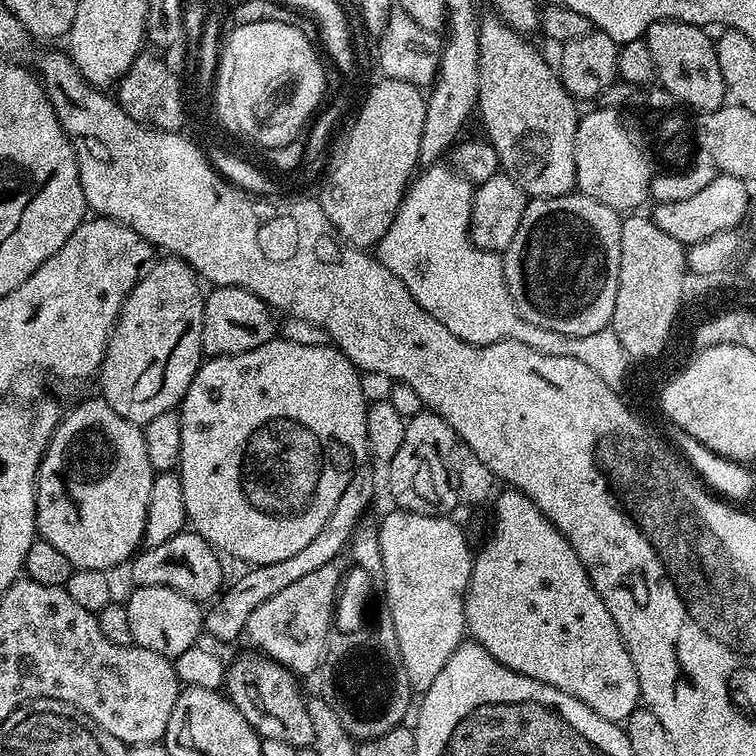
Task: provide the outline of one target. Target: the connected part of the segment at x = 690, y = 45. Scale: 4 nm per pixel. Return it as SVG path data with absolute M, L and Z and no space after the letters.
M659 20L648 28L646 39L650 54L654 57L656 79L659 87L665 88L673 95L676 102L684 103L688 108L696 108L697 113L716 111L726 104L722 70L718 70L718 54L713 37L707 36L705 29L698 24L687 24L677 20Z

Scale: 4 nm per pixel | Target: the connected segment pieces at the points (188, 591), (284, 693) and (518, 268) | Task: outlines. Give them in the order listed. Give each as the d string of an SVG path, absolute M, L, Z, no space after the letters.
M185 530L170 538L170 542L162 542L162 546L144 548L131 561L133 580L131 583L136 586L166 586L178 590L191 600L211 601L225 583L224 568L220 565L220 560L222 561L221 553L217 552L207 540L203 540L195 530Z
M263 654L255 655L240 656L227 665L223 691L262 738L279 738L290 742L297 750L309 747L314 738L314 722L310 722L305 693L300 693L301 681L295 672L283 668L277 660Z
M571 192L564 196L535 197L529 199L526 214L522 214L522 223L518 226L518 234L514 234L514 242L502 254L506 286L516 303L516 310L526 322L534 326L542 326L546 330L554 330L567 336L585 336L594 334L594 330L609 327L614 314L614 302L618 294L618 270L620 269L620 221L621 213L615 212L610 206L602 206L602 202L592 199L581 192Z

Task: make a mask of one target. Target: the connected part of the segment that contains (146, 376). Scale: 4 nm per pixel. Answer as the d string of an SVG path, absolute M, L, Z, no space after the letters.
M157 259L130 290L116 325L112 327L112 337L108 340L98 373L100 388L104 391L101 392L102 399L115 412L141 426L148 424L150 418L158 418L158 414L171 412L179 405L202 363L200 343L205 293L200 292L201 281L185 260L164 259L168 260Z

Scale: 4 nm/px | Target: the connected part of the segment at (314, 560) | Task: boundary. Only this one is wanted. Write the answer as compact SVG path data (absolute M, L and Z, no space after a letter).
M364 466L357 467L350 482L346 482L346 490L342 490L342 498L338 498L338 506L334 506L330 518L326 518L326 526L322 526L322 530L318 530L318 535L305 548L298 550L298 554L294 554L294 558L282 558L282 562L270 562L249 567L245 576L238 577L232 585L229 583L219 593L215 603L211 605L213 608L207 609L204 618L204 632L212 635L216 640L234 639L239 632L241 635L247 629L250 614L254 614L254 610L258 606L262 606L262 602L266 602L266 598L274 598L274 594L286 590L286 586L298 582L298 578L303 578L305 574L319 570L321 566L337 563L341 559L340 551L344 547L345 551L353 543L354 537L361 527L361 525L359 526L360 519L363 518L364 511L371 506L375 496L375 474Z

